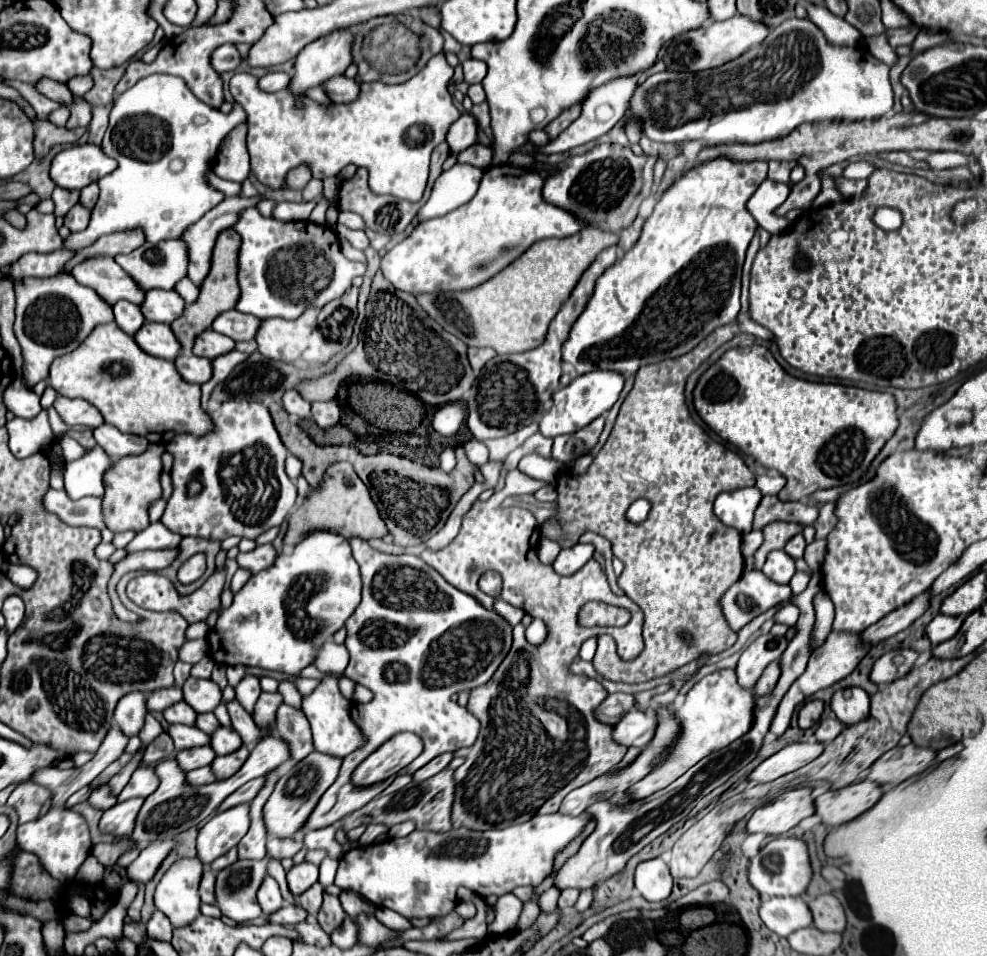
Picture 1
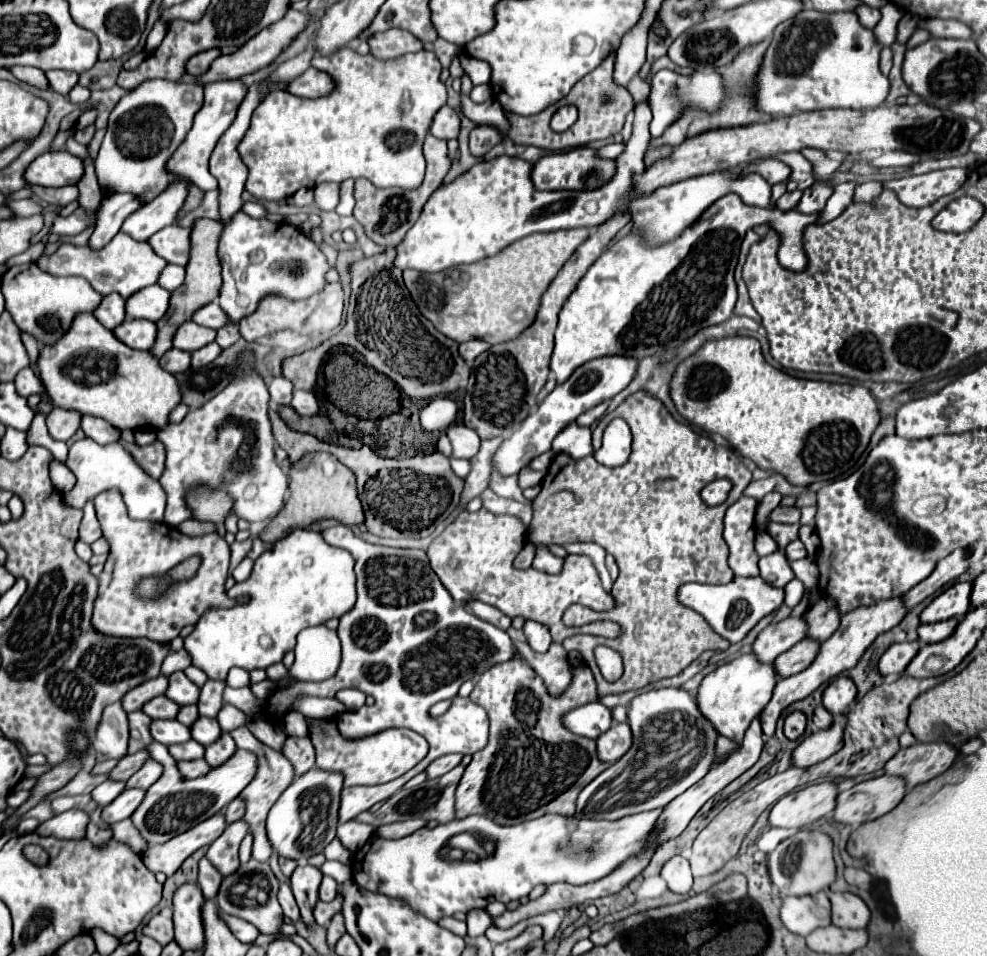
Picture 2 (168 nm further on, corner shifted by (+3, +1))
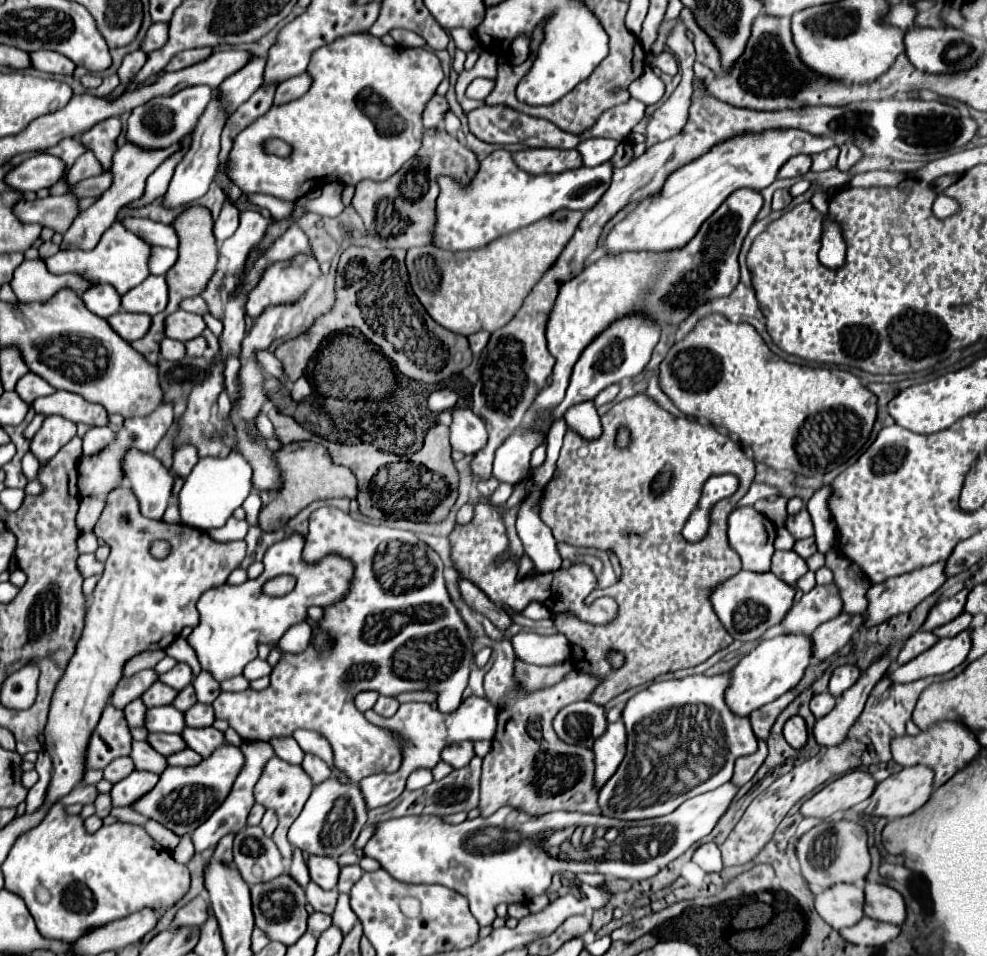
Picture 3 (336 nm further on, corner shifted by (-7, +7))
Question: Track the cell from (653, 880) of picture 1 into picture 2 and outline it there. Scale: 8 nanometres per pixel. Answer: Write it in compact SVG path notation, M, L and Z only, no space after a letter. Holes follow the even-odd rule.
M673 856L671 860L667 860L663 864L661 878L667 882L667 888L671 892L675 892L675 894L687 894L691 884L693 884L693 876L691 876L689 864L681 856Z

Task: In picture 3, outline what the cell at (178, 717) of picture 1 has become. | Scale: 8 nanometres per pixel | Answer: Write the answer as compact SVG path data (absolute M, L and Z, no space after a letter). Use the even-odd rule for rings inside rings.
M153 682L153 686L149 686L149 690L143 692L141 700L147 708L153 708L153 706L165 706L165 704L171 704L173 698L177 696L177 692L171 688L171 686L165 686L163 682Z

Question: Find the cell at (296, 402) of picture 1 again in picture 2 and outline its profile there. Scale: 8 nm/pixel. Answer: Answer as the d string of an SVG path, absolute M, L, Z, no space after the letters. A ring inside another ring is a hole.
M279 376L275 382L269 384L269 394L275 406L289 406L293 400L293 384L287 378Z

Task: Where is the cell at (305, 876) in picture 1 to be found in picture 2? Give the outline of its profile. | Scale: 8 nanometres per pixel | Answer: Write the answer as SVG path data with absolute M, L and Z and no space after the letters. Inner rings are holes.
M299 864L291 874L291 890L305 924L313 924L311 904L317 902L317 890L319 890L321 878L323 878L321 870L309 864Z

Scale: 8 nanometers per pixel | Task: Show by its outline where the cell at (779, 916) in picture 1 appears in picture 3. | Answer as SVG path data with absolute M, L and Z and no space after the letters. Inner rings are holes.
M835 884L815 898L819 916L835 930L855 926L863 916L865 892L853 884Z

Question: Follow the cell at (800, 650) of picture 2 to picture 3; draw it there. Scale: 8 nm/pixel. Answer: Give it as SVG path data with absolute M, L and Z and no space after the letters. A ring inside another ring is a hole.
M841 612L839 616L831 618L829 622L821 624L813 634L813 660L821 662L833 654L837 654L839 650L843 650L853 634L863 628L865 624L865 614L847 614Z

